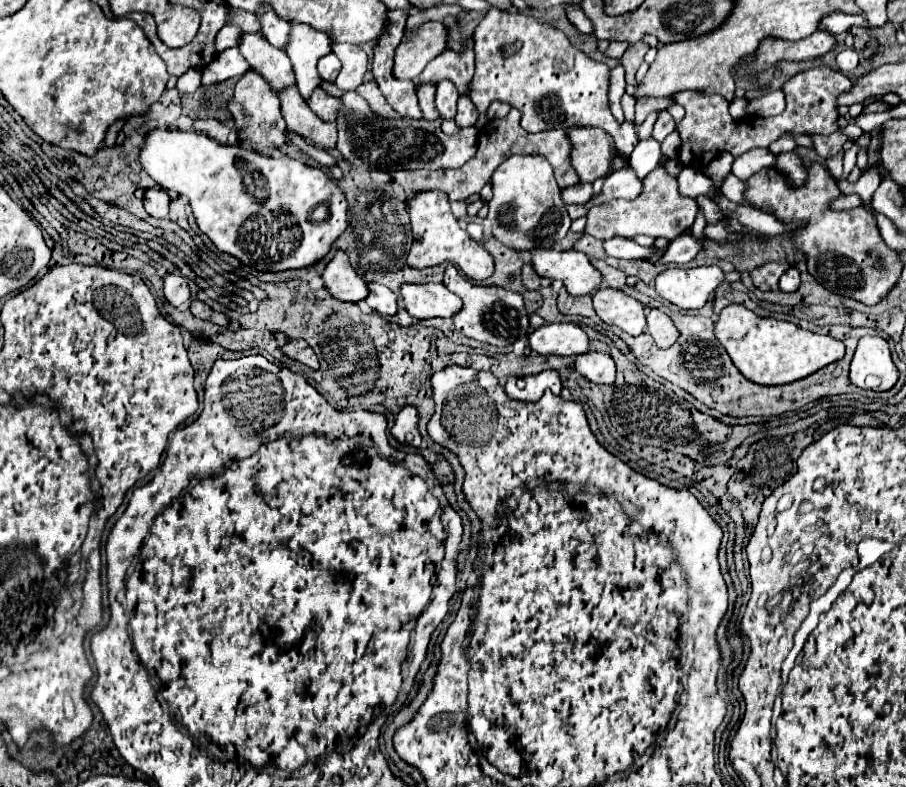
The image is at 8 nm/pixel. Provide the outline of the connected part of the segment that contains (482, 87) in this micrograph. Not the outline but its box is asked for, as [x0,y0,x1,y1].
[470,9,638,155]

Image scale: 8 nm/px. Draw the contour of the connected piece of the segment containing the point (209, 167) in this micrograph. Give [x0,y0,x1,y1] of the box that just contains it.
[140,129,348,271]

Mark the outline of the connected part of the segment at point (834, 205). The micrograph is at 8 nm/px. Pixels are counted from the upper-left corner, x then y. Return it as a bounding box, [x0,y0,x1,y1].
[828,195,864,211]

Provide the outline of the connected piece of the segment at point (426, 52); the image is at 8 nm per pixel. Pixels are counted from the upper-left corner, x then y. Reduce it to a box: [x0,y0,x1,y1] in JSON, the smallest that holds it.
[392,23,446,79]

